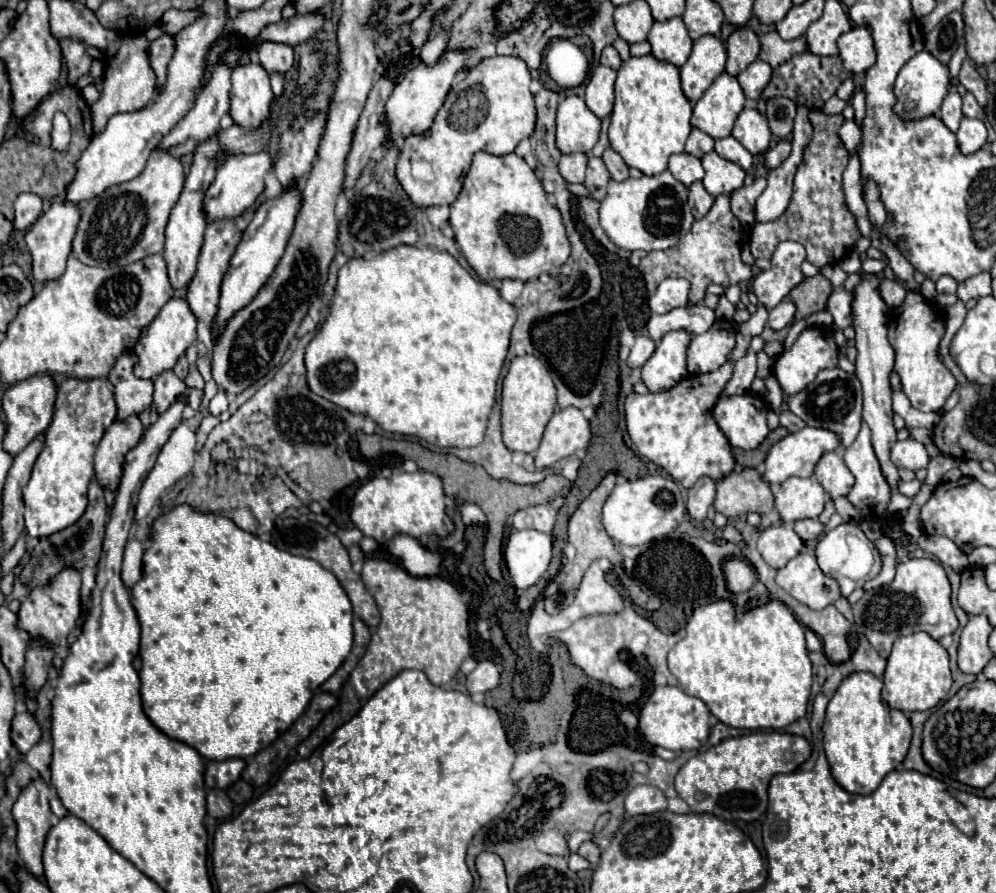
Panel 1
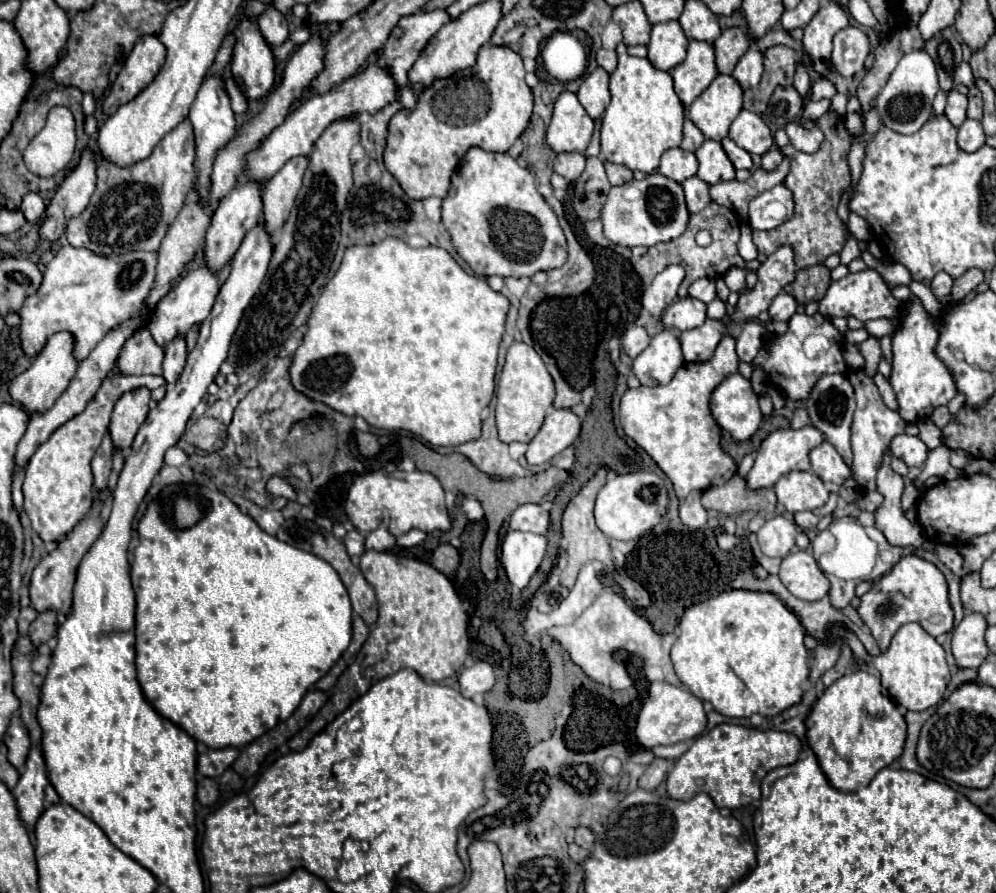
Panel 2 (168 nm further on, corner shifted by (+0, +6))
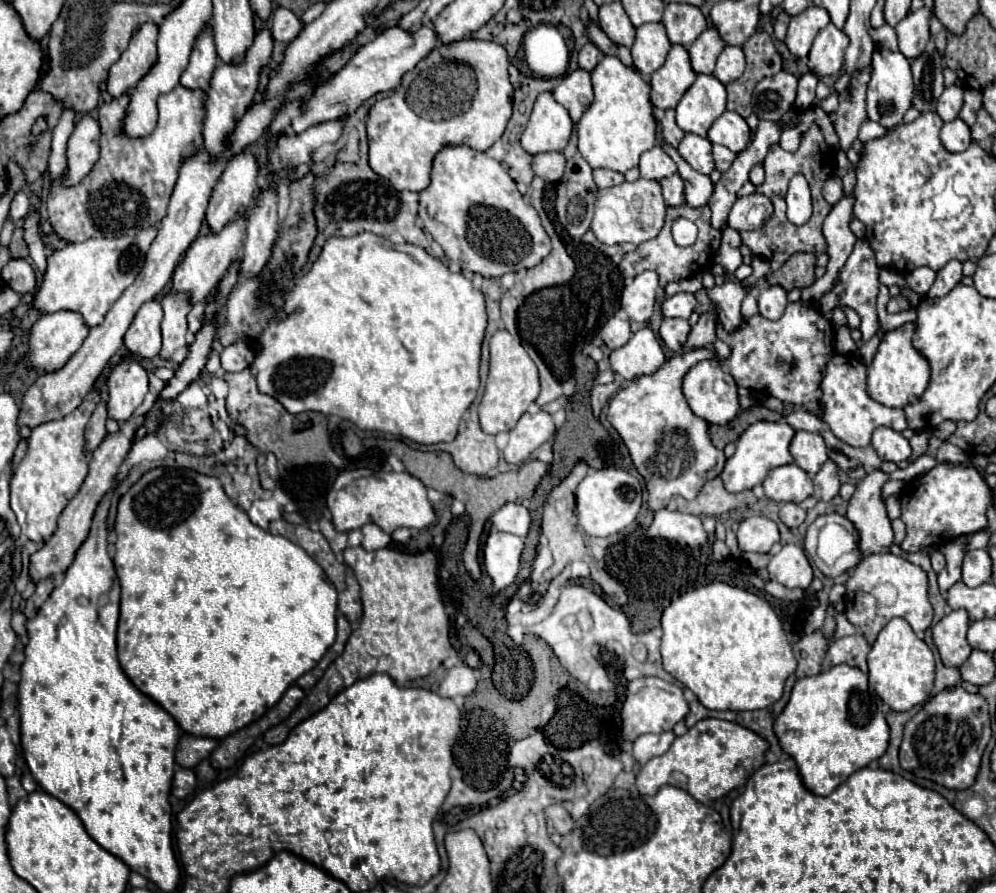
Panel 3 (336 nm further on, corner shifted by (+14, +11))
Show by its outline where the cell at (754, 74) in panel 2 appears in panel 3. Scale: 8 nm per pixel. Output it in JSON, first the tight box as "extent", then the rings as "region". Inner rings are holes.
{"extent":[714,46,746,84],"region":[[[726,46],[718,56],[714,76],[722,84],[728,84],[728,82],[738,80],[744,74],[744,68],[746,68],[746,60],[744,60],[742,48],[740,46]]]}

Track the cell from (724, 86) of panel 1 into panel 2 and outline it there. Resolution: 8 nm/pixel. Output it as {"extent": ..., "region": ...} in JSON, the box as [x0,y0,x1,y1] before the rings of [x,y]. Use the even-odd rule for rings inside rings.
{"extent":[690,75,742,141],"region":[[[718,75],[690,105],[690,119],[706,139],[722,141],[730,123],[742,111],[742,89],[730,75]]]}

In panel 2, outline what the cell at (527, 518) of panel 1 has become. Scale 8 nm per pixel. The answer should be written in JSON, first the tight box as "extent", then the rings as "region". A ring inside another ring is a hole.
{"extent":[510,503,548,535],"region":[[[534,503],[520,505],[510,515],[510,527],[516,531],[530,531],[544,535],[548,531],[548,511],[544,511],[540,505]]]}

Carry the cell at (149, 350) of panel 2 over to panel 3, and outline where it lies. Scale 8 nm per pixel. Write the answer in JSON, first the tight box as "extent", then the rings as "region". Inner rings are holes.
{"extent":[124,300,162,358],"region":[[[158,300],[146,302],[138,314],[134,316],[134,322],[130,324],[126,336],[124,336],[124,346],[130,354],[140,356],[140,358],[156,358],[162,346],[162,336],[160,336],[160,322],[162,322],[162,308]]]}

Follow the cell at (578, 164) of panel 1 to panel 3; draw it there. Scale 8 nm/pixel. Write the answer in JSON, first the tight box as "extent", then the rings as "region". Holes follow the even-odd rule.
{"extent":[532,152,566,182],"region":[[[544,152],[532,158],[532,168],[536,176],[544,178],[546,182],[558,182],[564,174],[564,166],[566,158],[560,152]]]}

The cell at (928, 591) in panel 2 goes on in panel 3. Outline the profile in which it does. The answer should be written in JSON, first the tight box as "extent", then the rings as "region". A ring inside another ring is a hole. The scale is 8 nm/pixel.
{"extent":[846,552,934,644],"region":[[[878,552],[866,556],[852,572],[850,572],[850,588],[846,594],[846,618],[854,624],[860,626],[862,636],[866,638],[868,644],[876,642],[878,632],[892,620],[892,618],[904,618],[914,632],[924,632],[932,624],[934,610],[930,606],[930,600],[926,598],[926,572],[920,566],[914,566],[902,556],[894,556],[892,552]]]}

